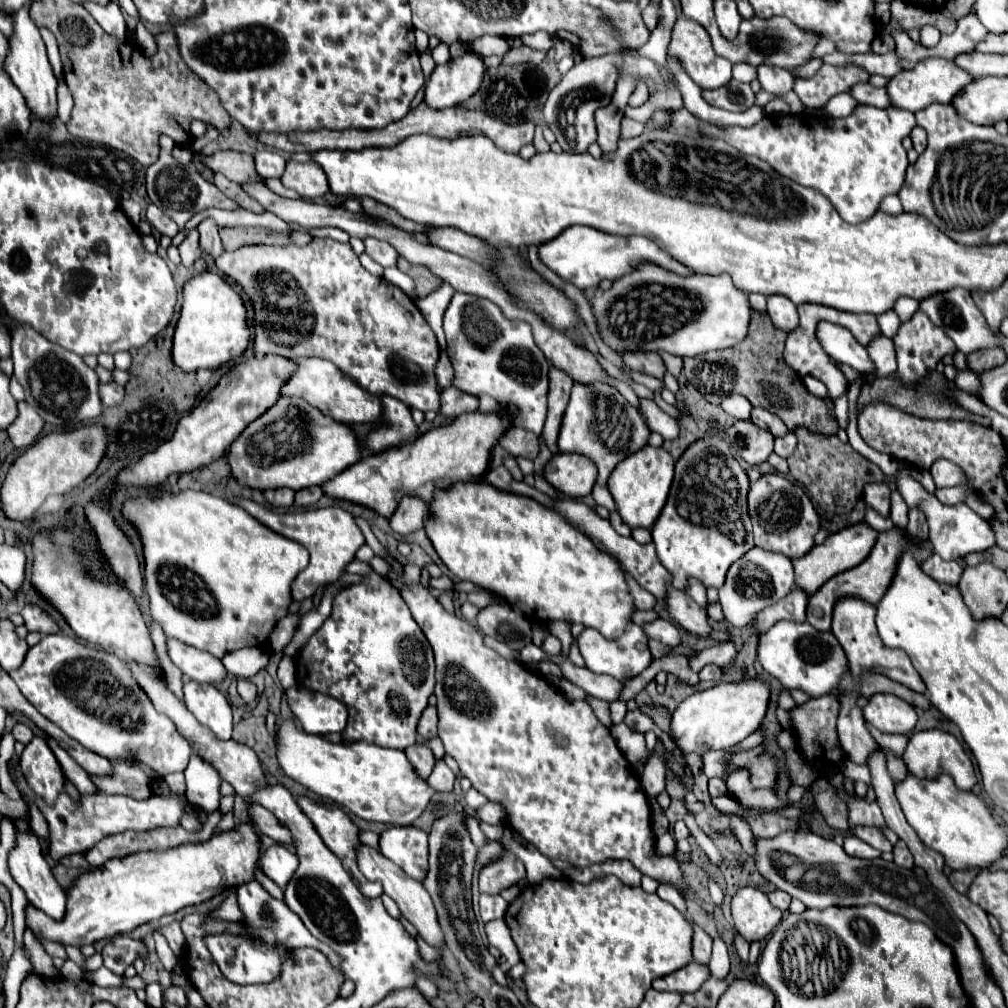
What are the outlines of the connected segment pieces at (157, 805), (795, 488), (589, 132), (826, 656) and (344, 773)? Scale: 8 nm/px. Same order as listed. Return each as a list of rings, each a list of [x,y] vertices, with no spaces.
[[[17,771],[17,789],[25,795],[25,799],[33,799],[39,809],[43,811],[47,823],[49,823],[49,837],[51,837],[51,857],[57,863],[65,855],[73,853],[85,853],[89,851],[97,841],[101,841],[107,835],[121,833],[121,831],[153,831],[159,827],[177,827],[179,819],[183,815],[183,801],[177,795],[171,797],[149,797],[143,801],[125,797],[125,795],[93,795],[93,797],[81,797],[81,807],[77,807],[67,793],[61,793],[55,801],[55,805],[47,805],[41,799],[33,795],[33,791],[27,787],[23,773]]]
[[[771,473],[763,475],[759,481],[751,485],[749,491],[749,515],[753,523],[755,545],[765,551],[783,553],[789,559],[803,557],[815,543],[815,535],[821,529],[819,515],[807,497],[805,489],[789,479]]]
[[[603,55],[593,59],[581,59],[573,69],[555,85],[549,99],[543,105],[545,125],[555,133],[557,143],[565,153],[585,153],[591,143],[595,143],[595,119],[593,113],[597,107],[609,103],[615,83],[619,79],[617,65],[621,63],[619,55]]]
[[[781,621],[773,625],[767,633],[759,635],[757,655],[761,667],[779,681],[783,681],[781,685],[787,691],[801,689],[813,699],[831,695],[841,685],[841,677],[849,671],[849,661],[835,635],[831,631],[817,631],[807,621],[805,623]]]
[[[285,721],[277,733],[277,759],[281,769],[317,795],[337,801],[365,821],[387,825],[411,825],[429,805],[433,787],[417,775],[405,751],[387,749],[367,741],[333,745],[317,735],[301,731],[293,721]]]

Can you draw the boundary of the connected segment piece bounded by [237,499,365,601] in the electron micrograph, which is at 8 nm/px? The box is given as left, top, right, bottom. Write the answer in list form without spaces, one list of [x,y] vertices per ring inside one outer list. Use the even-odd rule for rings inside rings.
[[[239,499],[237,501],[239,507],[243,507],[247,513],[251,513],[257,521],[261,521],[263,525],[271,527],[275,533],[289,537],[297,543],[301,543],[303,547],[307,547],[311,559],[307,569],[303,569],[297,579],[293,581],[291,593],[295,601],[303,601],[305,597],[311,597],[313,591],[317,591],[319,587],[327,587],[333,585],[335,581],[339,581],[341,575],[345,575],[347,565],[355,559],[355,553],[361,545],[365,545],[365,537],[361,533],[361,529],[357,527],[355,519],[339,509],[339,507],[325,507],[325,509],[307,509],[307,511],[289,511],[289,513],[277,513],[265,505],[259,505],[255,501],[249,499]]]

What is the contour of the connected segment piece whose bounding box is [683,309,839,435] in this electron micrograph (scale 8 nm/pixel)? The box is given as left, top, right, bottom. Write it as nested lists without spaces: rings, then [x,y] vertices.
[[[751,309],[751,313],[753,317],[749,321],[749,333],[745,341],[739,341],[735,347],[723,351],[709,351],[705,355],[683,359],[683,373],[689,383],[709,403],[721,403],[727,393],[737,393],[747,397],[753,407],[763,407],[781,417],[789,431],[793,431],[797,425],[805,425],[815,433],[835,435],[839,425],[837,421],[829,421],[825,403],[819,397],[813,397],[805,389],[803,379],[793,373],[789,365],[785,365],[783,345],[787,333],[781,333],[781,329],[777,329],[773,321],[769,321],[769,313],[759,313],[755,309]]]

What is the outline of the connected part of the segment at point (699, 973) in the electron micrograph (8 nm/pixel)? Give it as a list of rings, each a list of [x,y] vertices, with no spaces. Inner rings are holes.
[[[691,961],[689,965],[681,967],[679,971],[659,977],[653,981],[653,987],[657,991],[683,991],[683,993],[693,993],[697,991],[705,979],[709,977],[709,967]]]

